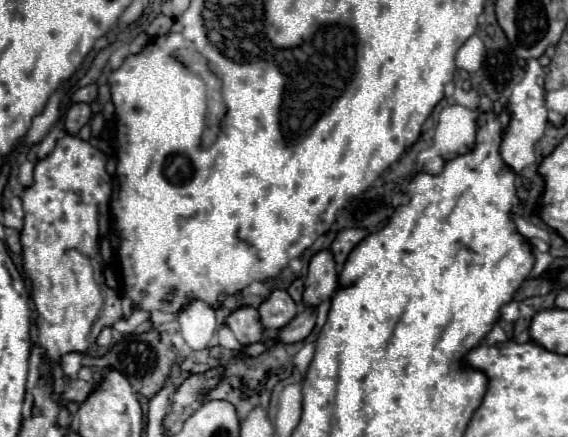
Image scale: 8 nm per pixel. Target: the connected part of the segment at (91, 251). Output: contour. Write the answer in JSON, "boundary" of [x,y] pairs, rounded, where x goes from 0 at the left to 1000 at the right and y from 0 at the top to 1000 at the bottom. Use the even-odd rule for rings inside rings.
{"boundary":[[[114,307],[90,357],[65,371],[62,421],[44,430],[40,481],[44,517],[37,526],[37,563],[44,618],[55,636],[58,691],[65,705],[65,792],[79,805],[79,828],[104,833],[121,805],[153,805],[185,746],[217,732],[213,673],[185,650],[181,600],[174,581],[174,462],[195,449],[195,403],[185,389],[188,352],[146,325],[136,311]]]}

